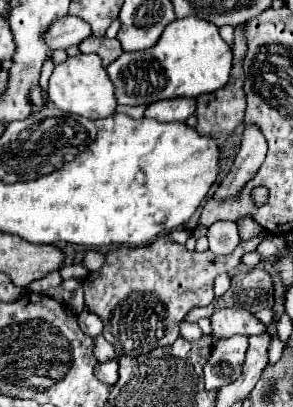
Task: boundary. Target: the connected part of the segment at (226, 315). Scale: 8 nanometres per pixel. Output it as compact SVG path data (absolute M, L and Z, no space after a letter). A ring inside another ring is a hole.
M242 307L220 309L212 317L212 335L226 339L232 335L260 335L266 331L266 325L258 321L254 313Z

